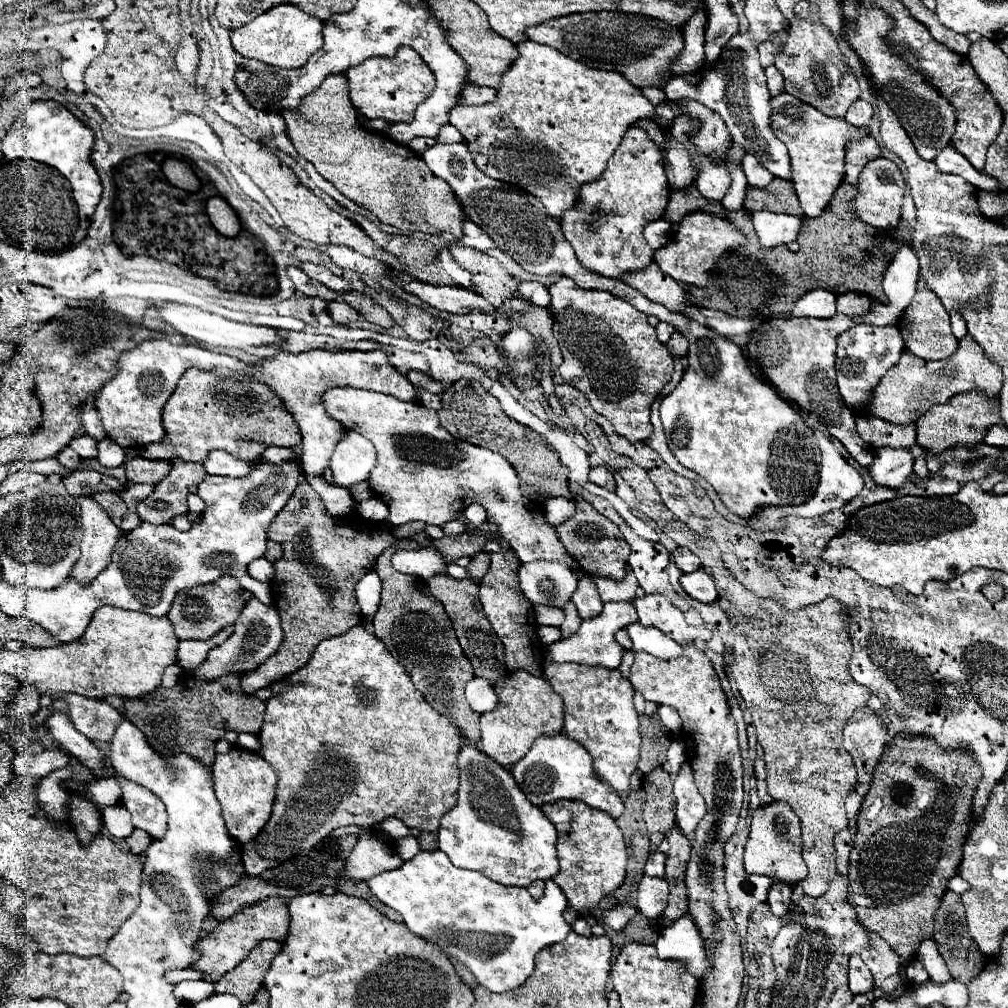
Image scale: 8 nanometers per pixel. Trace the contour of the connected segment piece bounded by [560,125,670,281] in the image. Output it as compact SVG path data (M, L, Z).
M630 125L618 145L618 149L610 157L608 167L604 169L602 177L596 181L584 183L580 187L578 203L562 215L560 227L562 227L564 237L572 243L578 261L586 269L620 281L628 273L642 271L642 267L646 269L646 265L652 263L654 249L646 243L646 239L642 237L642 231L650 221L656 221L664 215L664 209L668 205L668 197L670 197L670 185L668 185L668 179L664 173L664 161L662 161L660 149L656 147L656 143L648 137L648 133L642 127Z

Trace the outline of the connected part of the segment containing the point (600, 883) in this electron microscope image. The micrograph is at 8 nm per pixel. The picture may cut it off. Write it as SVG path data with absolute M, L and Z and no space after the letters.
M556 801L540 807L542 813L554 823L558 831L558 863L560 873L554 877L558 887L568 897L570 907L586 915L600 903L602 897L618 889L626 873L626 845L616 821L600 809L594 809L582 801Z

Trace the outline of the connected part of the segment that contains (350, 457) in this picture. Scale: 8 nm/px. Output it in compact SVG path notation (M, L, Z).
M346 431L346 435L338 441L330 471L334 475L334 483L338 487L350 489L354 483L362 483L368 479L370 471L374 469L374 447L358 433Z

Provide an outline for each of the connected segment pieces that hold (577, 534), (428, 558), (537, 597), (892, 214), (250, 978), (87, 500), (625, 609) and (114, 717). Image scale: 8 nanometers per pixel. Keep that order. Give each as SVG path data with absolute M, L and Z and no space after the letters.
M584 499L576 501L576 511L574 515L560 523L556 527L558 539L562 541L562 545L566 547L566 551L576 559L576 563L590 575L606 575L612 579L624 579L626 575L626 559L630 555L630 547L628 543L622 539L620 529L606 519L604 515L598 515L598 511L594 511L590 507L590 503L586 503Z
M428 537L418 539L420 549L416 551L396 551L392 555L392 565L400 573L408 573L420 579L430 579L432 575L446 573L446 561L438 551L432 549Z
M526 563L518 567L518 581L532 605L558 605L558 597L572 597L578 579L560 563Z
M884 157L870 161L860 173L858 195L854 197L854 203L852 203L856 217L876 229L896 229L896 225L900 223L900 215L902 215L904 191L906 191L906 183L896 163Z
M260 941L250 955L236 965L232 971L228 971L218 983L216 993L232 993L236 995L244 1005L254 999L254 993L264 983L264 975L272 965L272 959L278 955L280 943L276 941Z
M92 495L78 497L82 509L82 543L80 559L74 565L70 577L76 583L90 583L98 571L104 571L110 563L114 545L120 537L120 529L110 521L106 511L92 499Z
M620 601L620 603L606 603L602 613L594 619L582 621L580 629L576 635L572 635L570 639L562 639L556 641L554 645L546 647L548 657L556 663L580 663L580 665L602 665L608 669L618 669L620 661L622 661L622 647L618 645L618 641L614 639L614 633L622 627L628 627L630 623L638 621L636 609L630 601Z
M62 695L62 699L68 701L68 715L74 727L96 743L108 743L124 719L118 709L100 699L80 695Z

